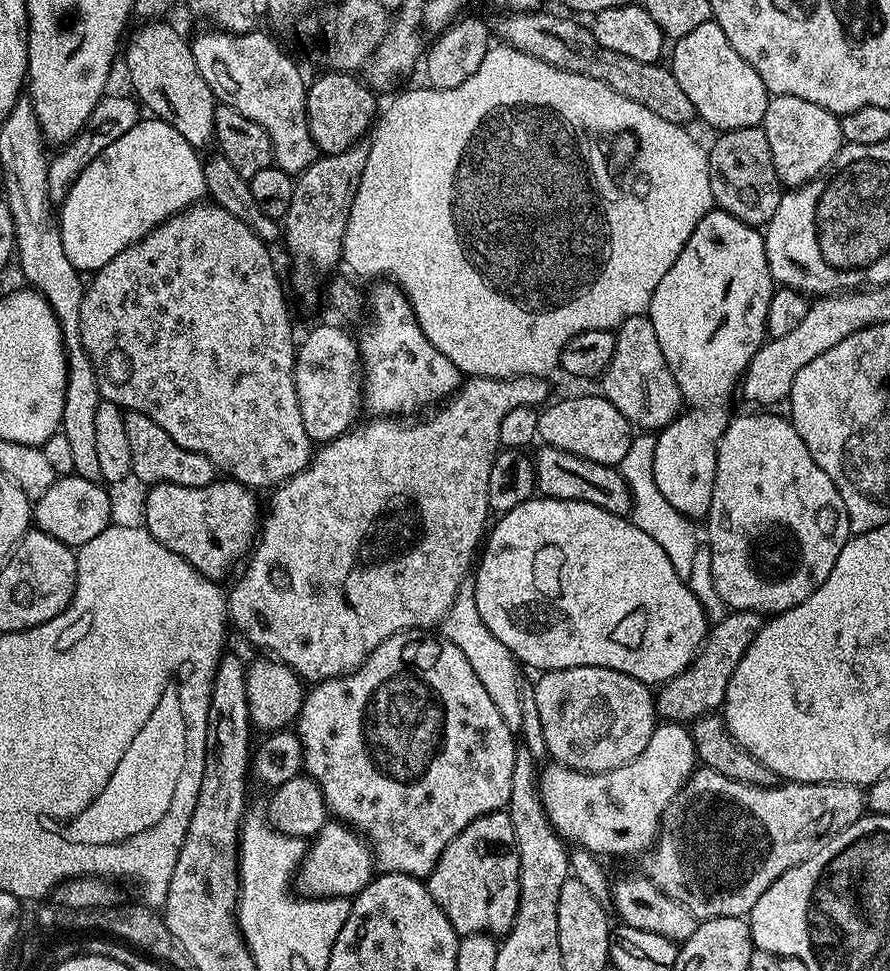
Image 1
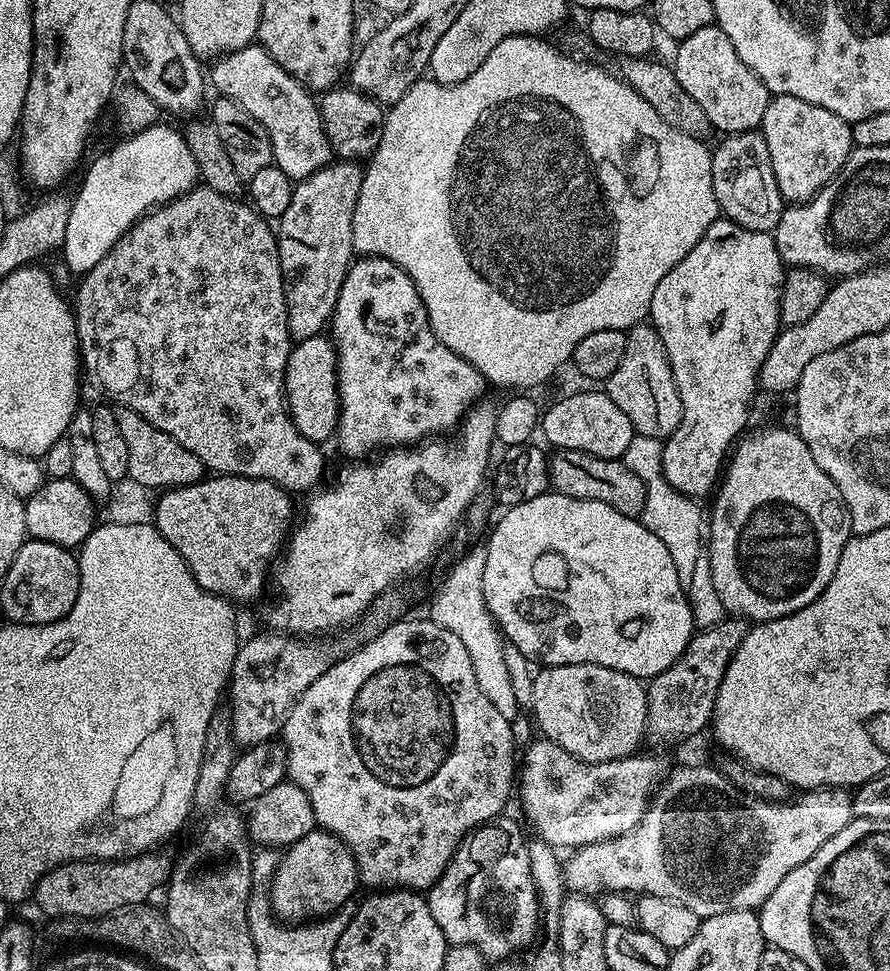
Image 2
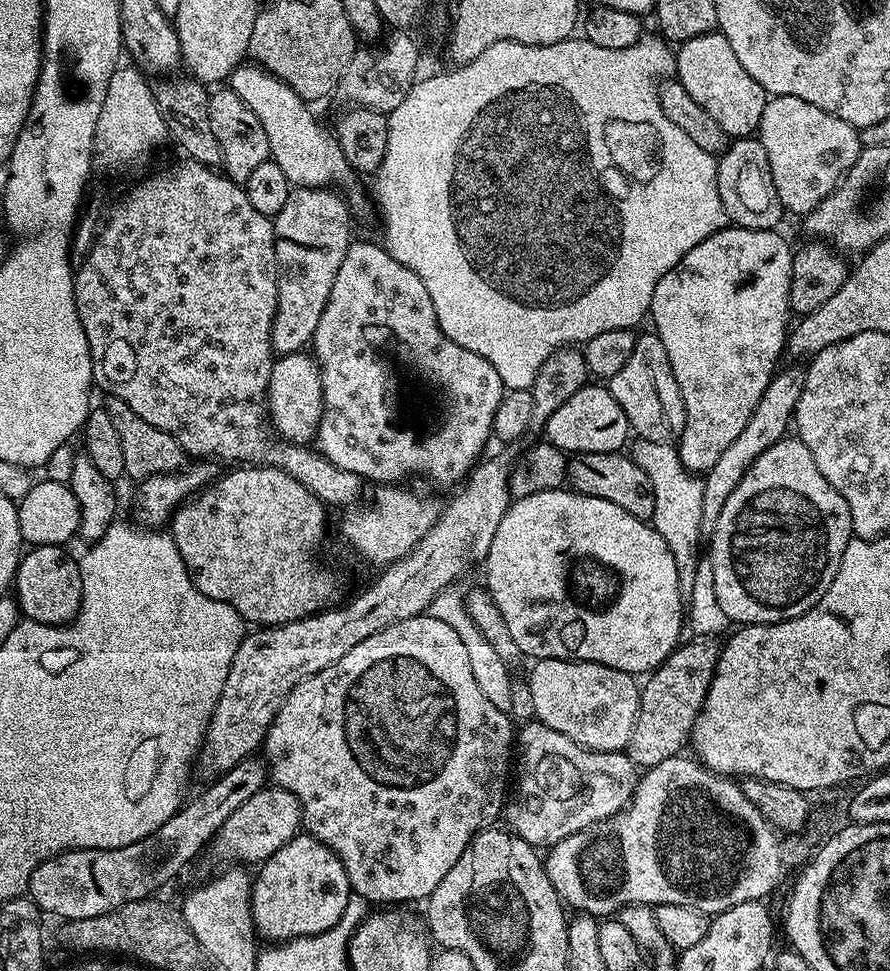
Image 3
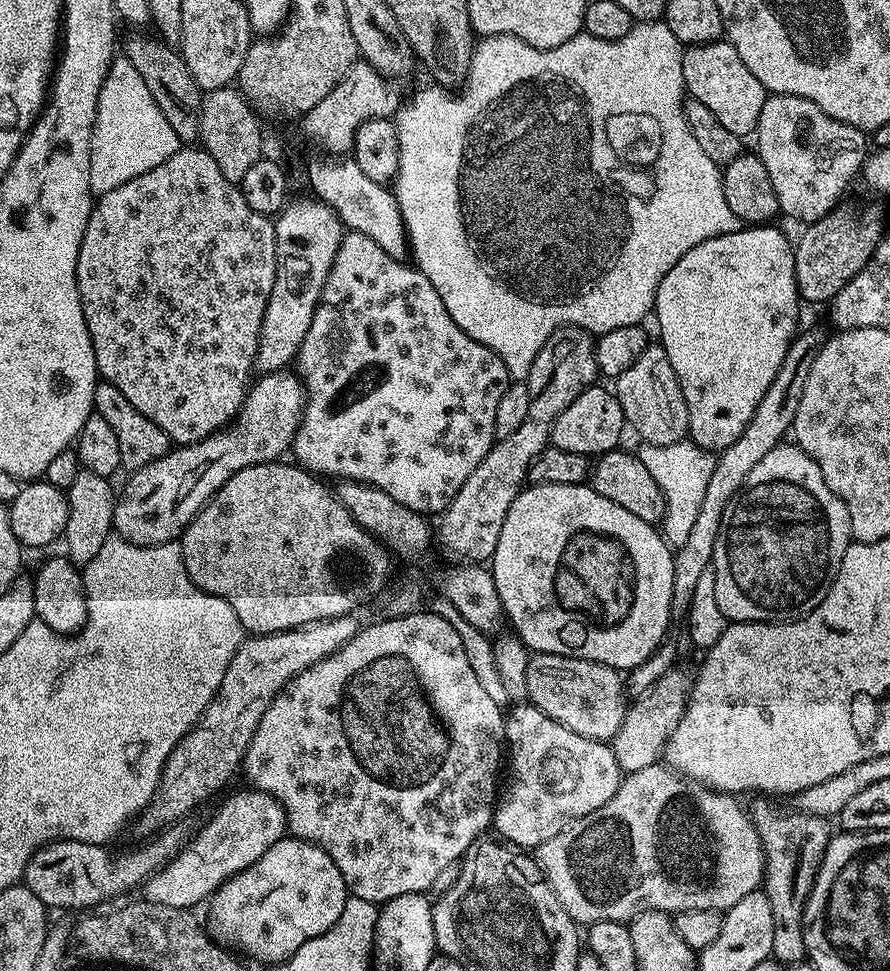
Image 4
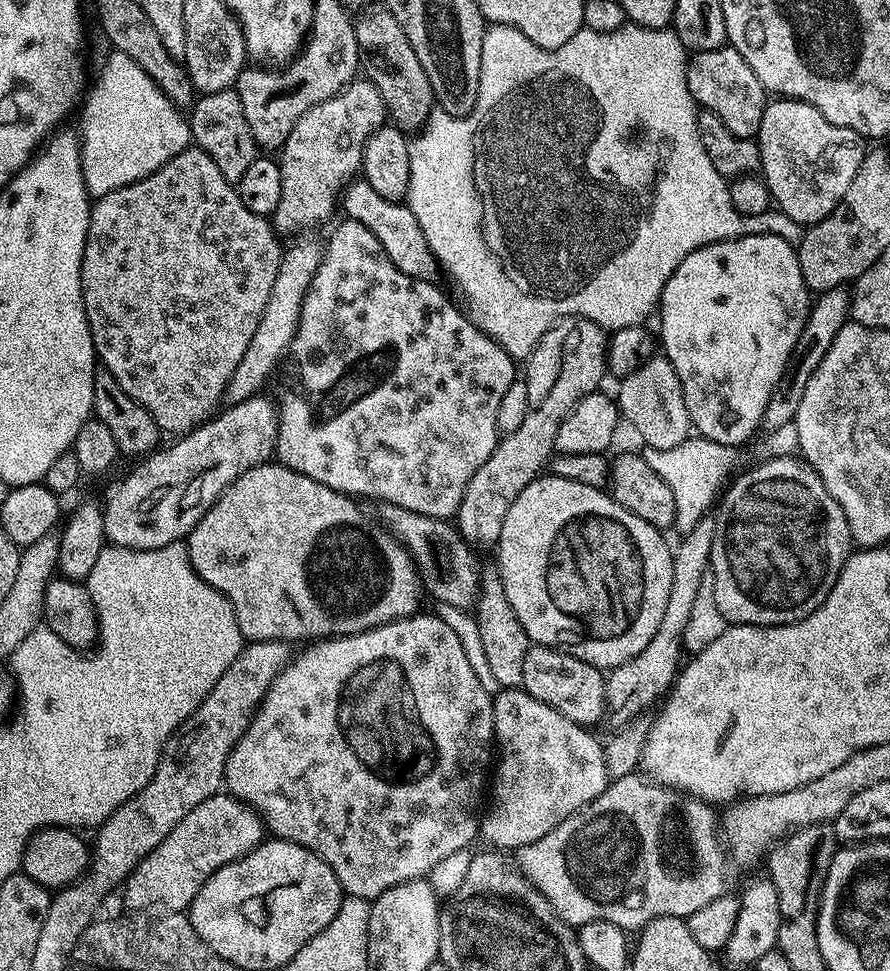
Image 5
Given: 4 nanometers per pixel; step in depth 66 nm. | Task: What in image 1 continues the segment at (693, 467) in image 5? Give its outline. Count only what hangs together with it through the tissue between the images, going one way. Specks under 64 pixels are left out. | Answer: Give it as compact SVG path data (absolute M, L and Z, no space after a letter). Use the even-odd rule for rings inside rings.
M633 435L630 450L626 450L618 467L622 478L626 478L626 484L632 494L630 513L632 523L638 526L638 530L642 530L642 534L650 534L650 538L654 538L654 542L658 542L658 546L662 546L666 558L670 558L670 566L674 566L678 578L686 582L690 578L690 570L694 566L694 554L698 547L697 525L678 510L674 510L674 506L670 506L670 502L666 502L666 498L662 498L662 490L658 490L658 482L654 482L655 445L655 435Z

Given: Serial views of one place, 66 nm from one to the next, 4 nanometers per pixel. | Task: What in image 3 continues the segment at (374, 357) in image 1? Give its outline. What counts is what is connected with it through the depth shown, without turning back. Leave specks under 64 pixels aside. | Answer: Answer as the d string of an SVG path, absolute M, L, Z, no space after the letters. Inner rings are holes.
M357 239L346 250L346 258L342 258L338 278L334 278L334 290L330 290L326 310L322 310L322 318L318 321L318 330L314 330L310 348L320 367L324 395L324 409L314 444L321 455L334 462L334 466L353 472L355 476L363 476L368 482L377 480L375 483L380 486L399 485L407 481L404 480L407 476L425 476L426 479L448 488L451 484L459 485L485 455L484 447L488 440L493 439L494 410L498 410L498 402L502 402L506 391L502 378L498 378L498 370L494 370L494 366L490 366L486 358L474 354L474 350L466 350L466 346L458 346L458 342L446 336L434 314L434 302L430 302L430 294L426 286L422 286L422 278L418 278L414 270L402 266L402 262L394 259L379 243L371 244L368 240Z

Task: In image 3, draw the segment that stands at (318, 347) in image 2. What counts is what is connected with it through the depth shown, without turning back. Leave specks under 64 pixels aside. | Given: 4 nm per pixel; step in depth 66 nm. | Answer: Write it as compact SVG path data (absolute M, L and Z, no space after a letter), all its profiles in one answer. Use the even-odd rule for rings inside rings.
M307 351L277 355L272 362L268 383L270 424L277 436L294 444L307 445L315 441L324 409L322 378L315 355Z

